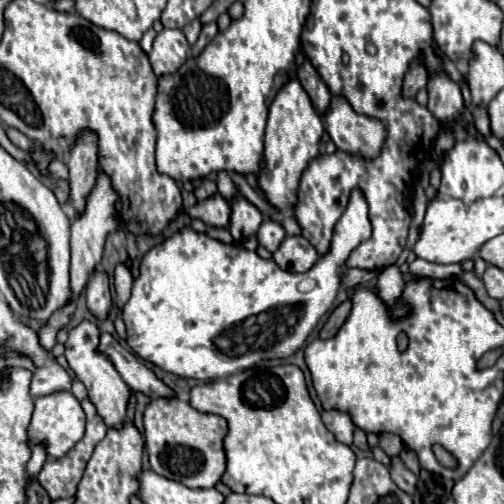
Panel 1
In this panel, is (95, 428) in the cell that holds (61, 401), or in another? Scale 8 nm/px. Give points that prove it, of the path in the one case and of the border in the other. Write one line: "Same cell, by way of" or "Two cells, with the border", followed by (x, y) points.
Two cells, with the border (48, 458), (60, 459), (62, 456), (65, 456), (84, 437), (87, 418), (81, 403)

